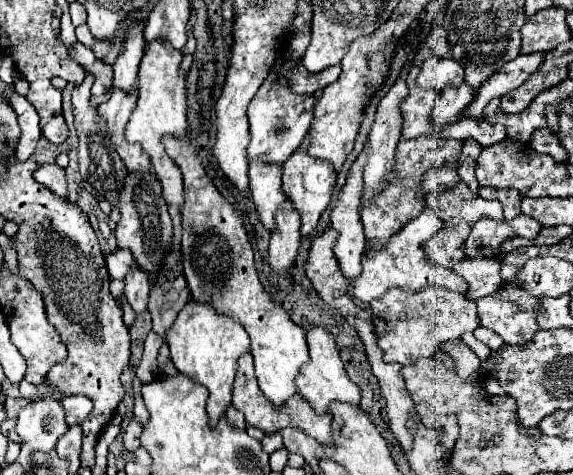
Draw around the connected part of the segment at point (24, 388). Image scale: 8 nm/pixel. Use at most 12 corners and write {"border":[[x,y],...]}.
{"border":[[25,382],[19,384],[21,396],[29,402],[41,396],[39,386]]}

